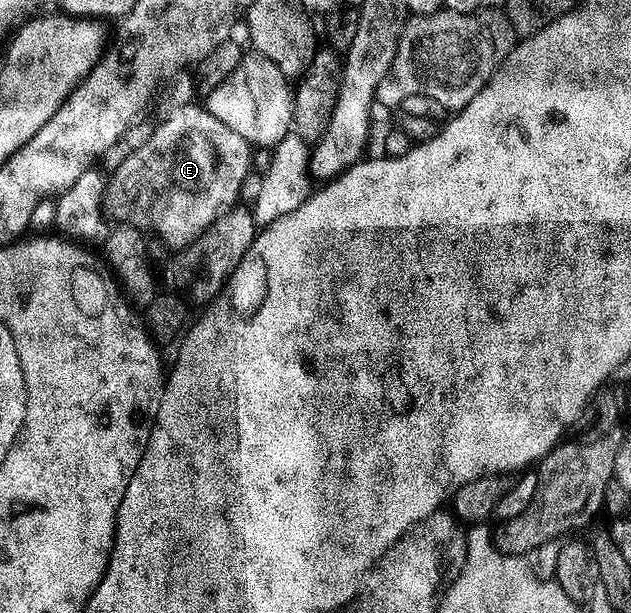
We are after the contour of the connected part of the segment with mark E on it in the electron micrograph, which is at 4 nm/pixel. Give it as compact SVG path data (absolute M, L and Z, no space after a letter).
M193 102L181 108L171 109L165 115L168 117L156 124L154 134L150 134L150 138L146 138L146 142L142 142L142 146L138 146L138 150L134 150L134 154L130 154L130 158L126 158L126 162L122 162L122 166L118 166L118 170L111 173L104 189L102 208L113 221L115 221L114 219L120 220L116 222L124 226L131 226L137 230L143 230L145 233L161 239L172 250L179 250L188 244L193 244L219 216L226 214L226 210L237 207L240 199L239 187L242 186L243 180L252 168L252 148L245 144L242 134L234 134L234 130L230 130L230 126L222 126L222 122L218 122L218 118L214 118L214 114L210 114L207 107L200 105L199 108L198 104Z

